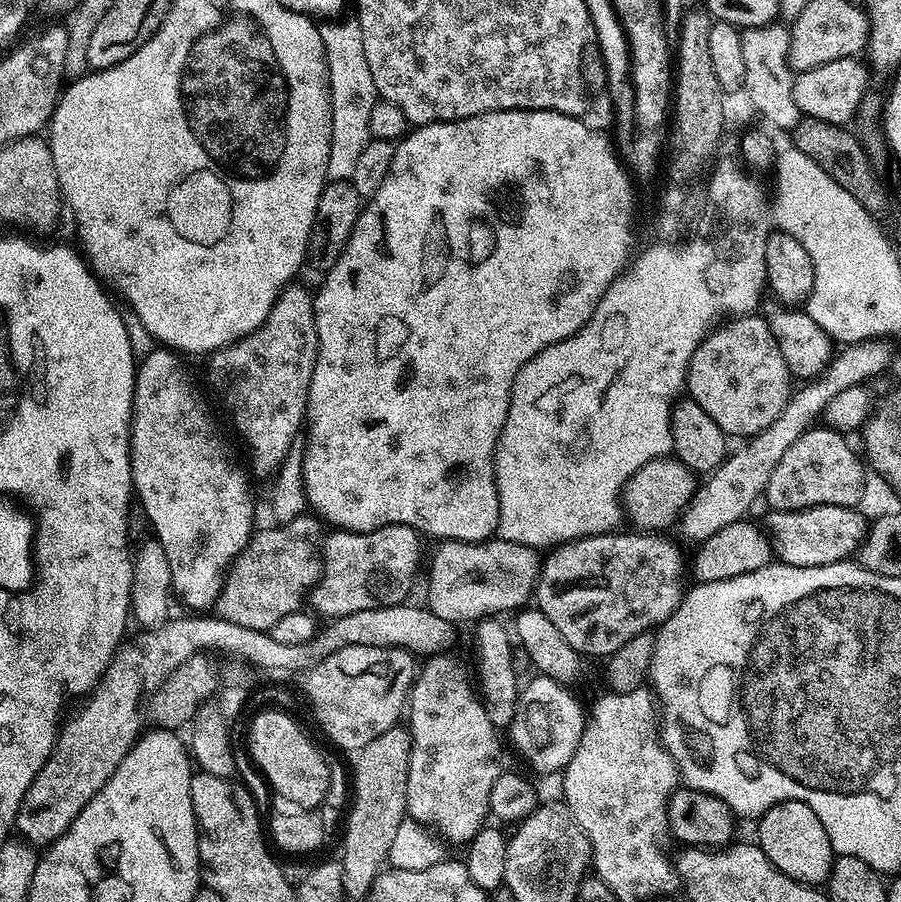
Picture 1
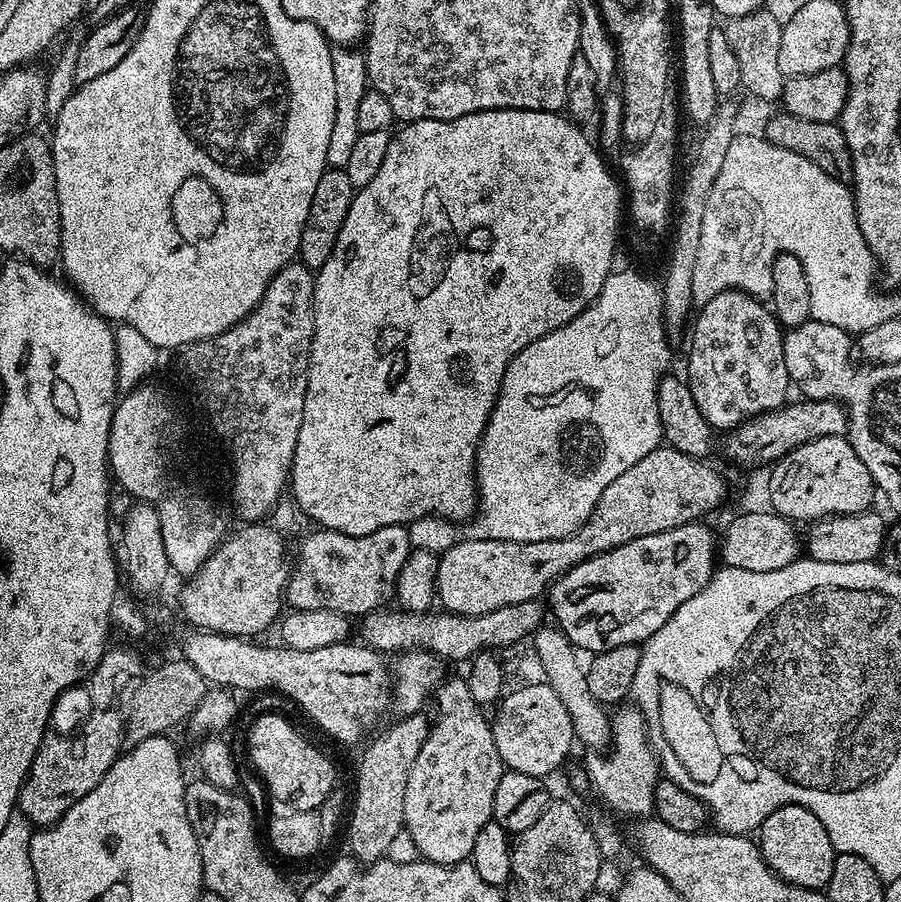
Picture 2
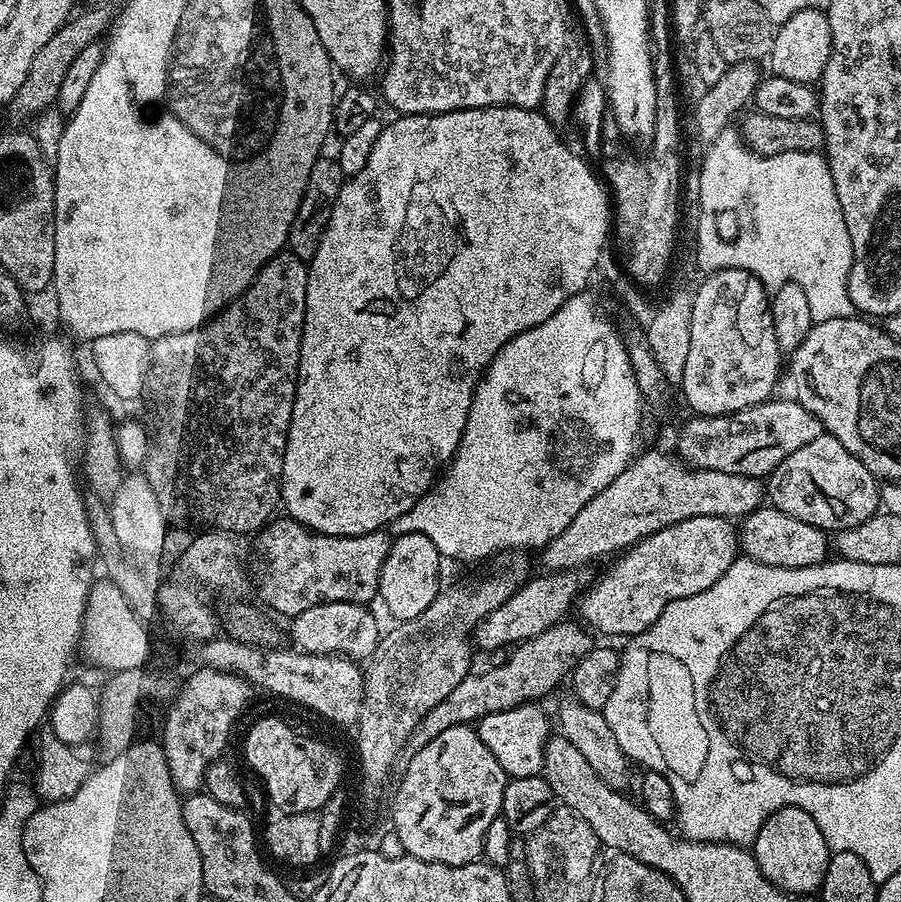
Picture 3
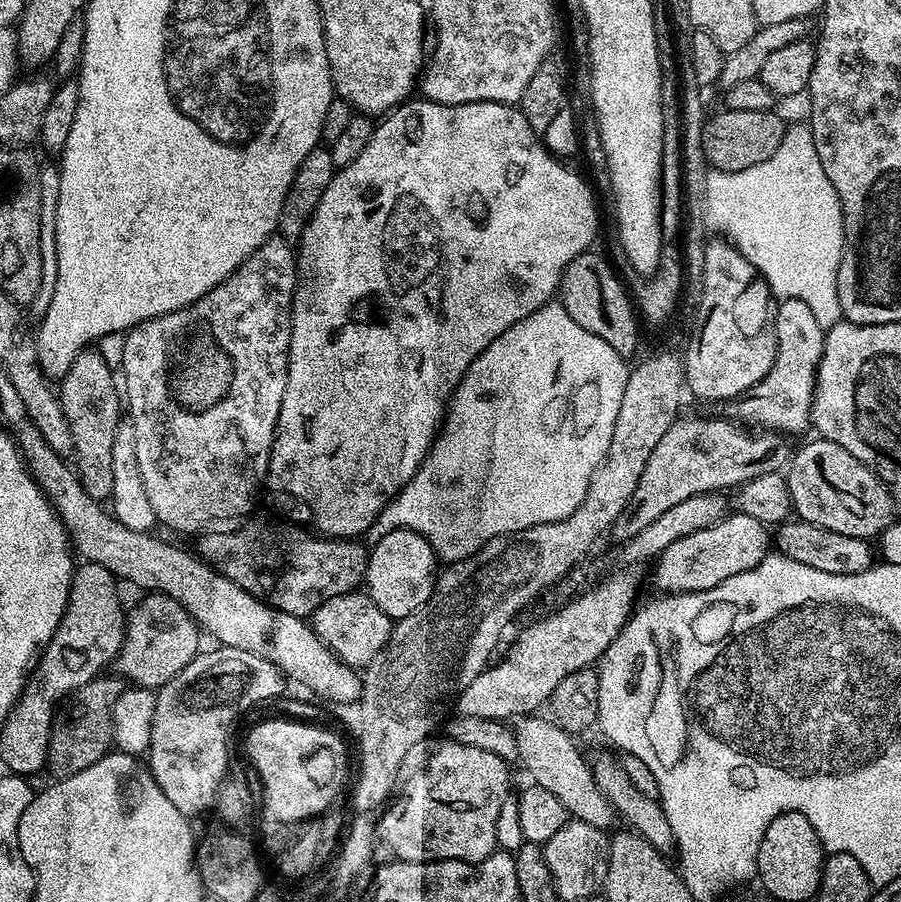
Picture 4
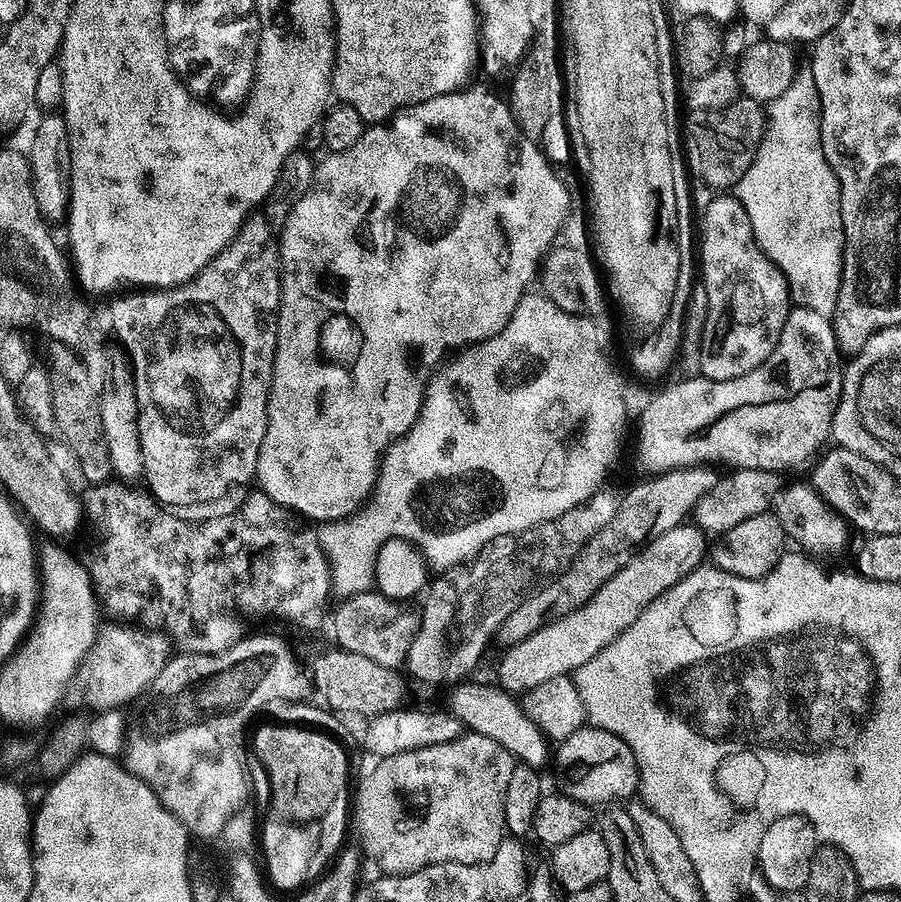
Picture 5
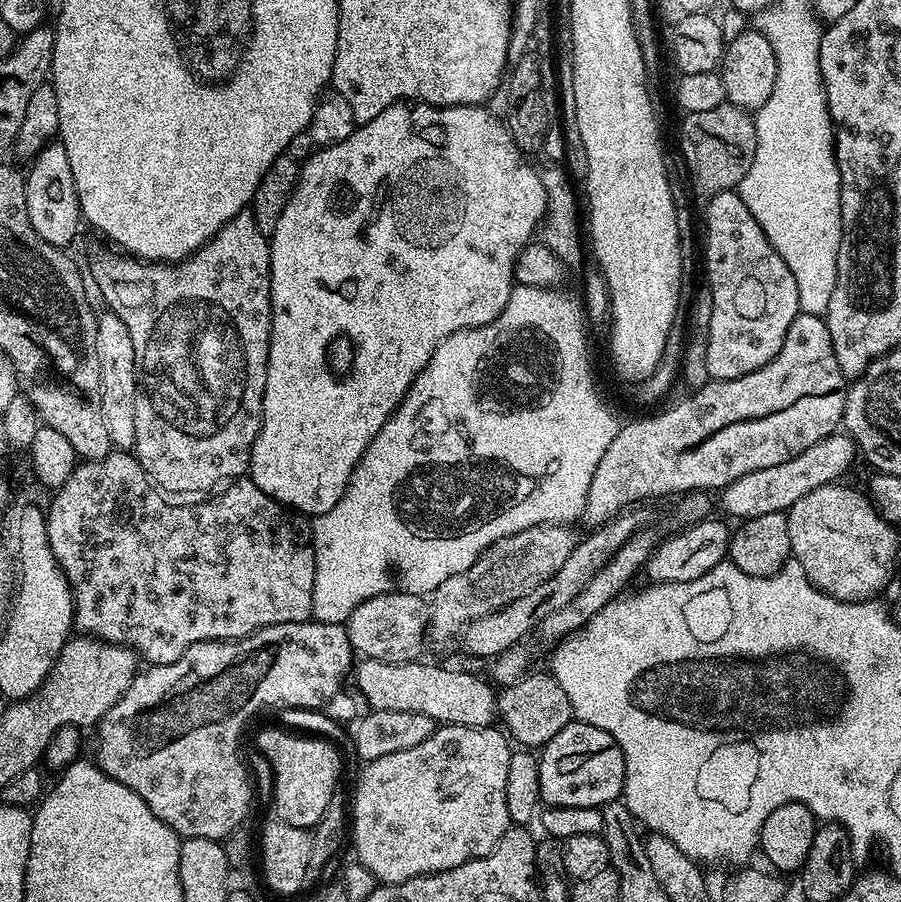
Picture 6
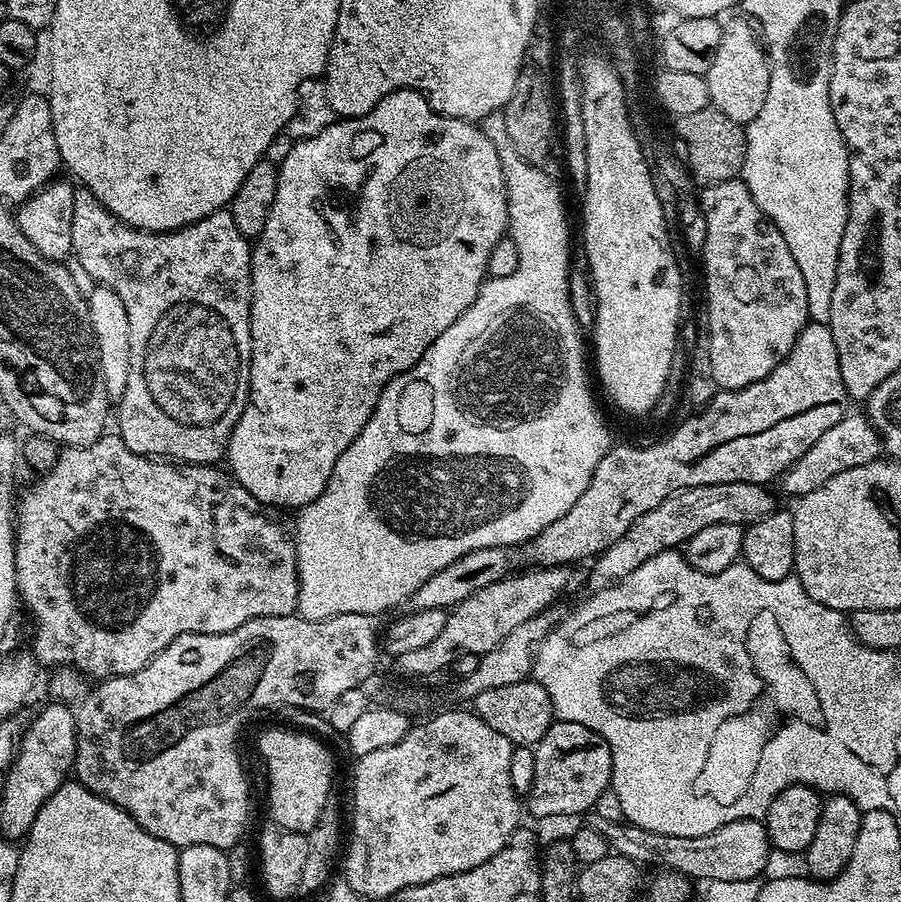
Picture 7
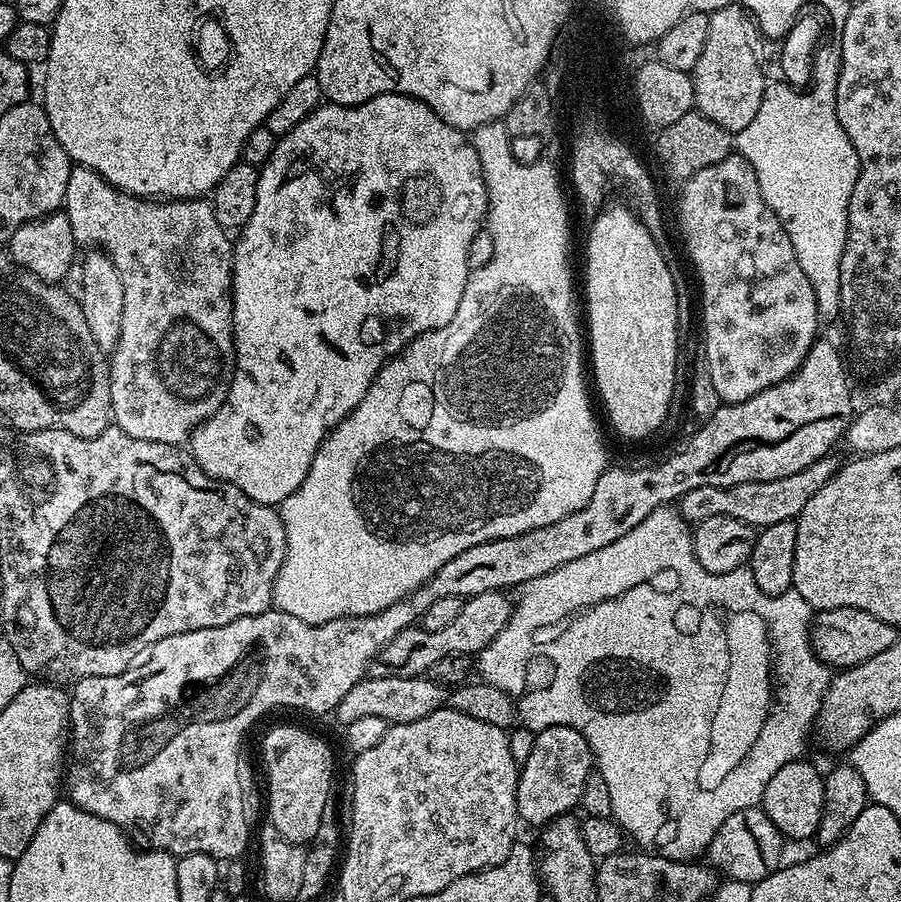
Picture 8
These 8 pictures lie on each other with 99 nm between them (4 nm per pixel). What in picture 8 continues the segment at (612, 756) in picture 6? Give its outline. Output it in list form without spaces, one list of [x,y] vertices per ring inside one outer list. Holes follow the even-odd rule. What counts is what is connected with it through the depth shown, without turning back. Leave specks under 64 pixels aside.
[[[550,726],[536,733],[530,758],[519,765],[518,814],[523,823],[543,826],[559,816],[567,816],[580,803],[587,778],[594,772],[594,757],[586,738],[570,726]]]

